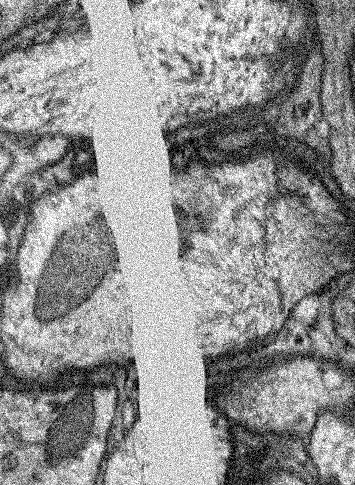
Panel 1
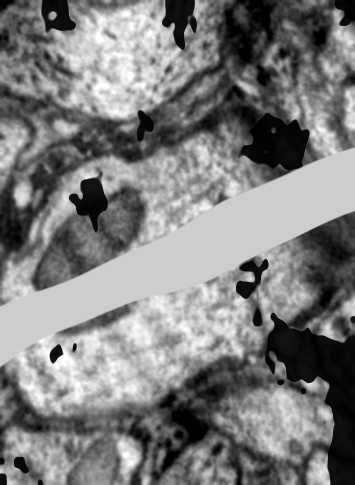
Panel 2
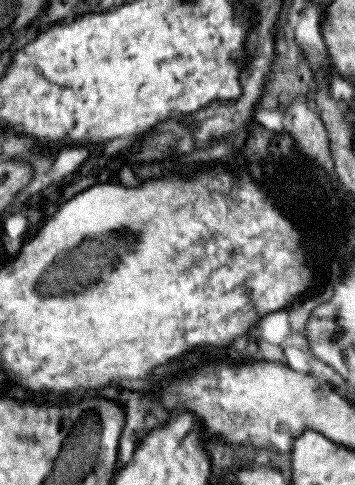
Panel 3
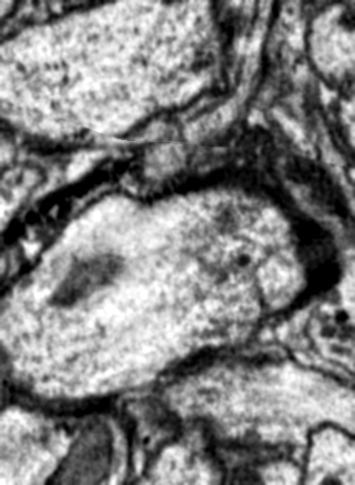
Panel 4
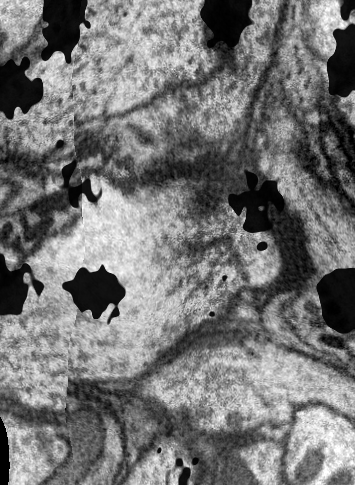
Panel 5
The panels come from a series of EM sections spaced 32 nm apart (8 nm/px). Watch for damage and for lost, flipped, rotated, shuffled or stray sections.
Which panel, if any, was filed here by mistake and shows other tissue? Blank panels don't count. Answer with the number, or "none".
none

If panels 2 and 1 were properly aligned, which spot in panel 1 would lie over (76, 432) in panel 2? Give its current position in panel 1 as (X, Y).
(53, 395)

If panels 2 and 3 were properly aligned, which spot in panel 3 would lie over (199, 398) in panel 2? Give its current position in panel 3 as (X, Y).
(179, 376)

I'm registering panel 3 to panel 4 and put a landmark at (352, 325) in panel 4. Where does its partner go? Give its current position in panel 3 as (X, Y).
(347, 326)

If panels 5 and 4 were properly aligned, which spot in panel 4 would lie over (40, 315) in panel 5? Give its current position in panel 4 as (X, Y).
(59, 302)

